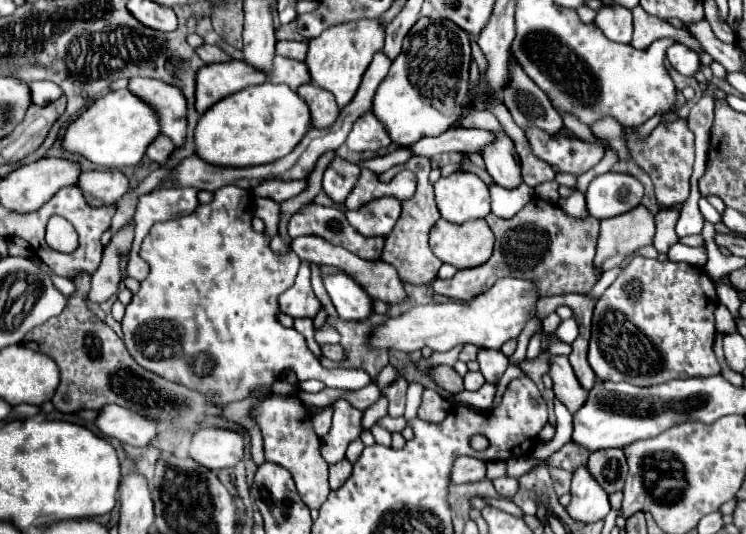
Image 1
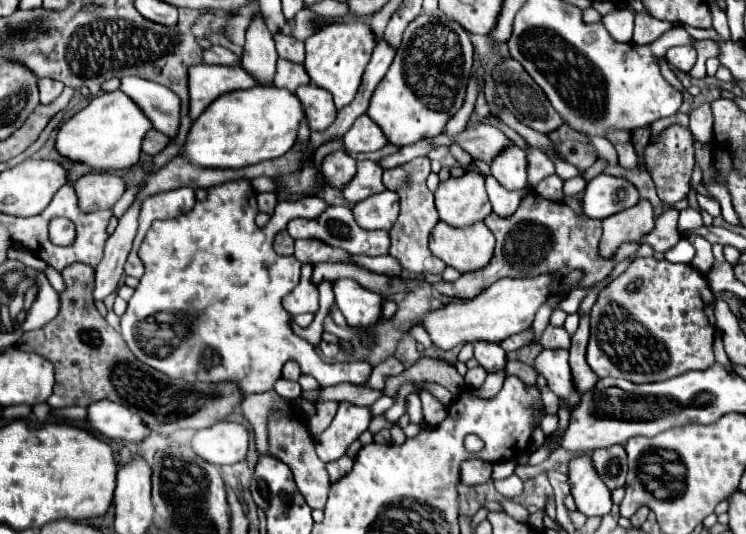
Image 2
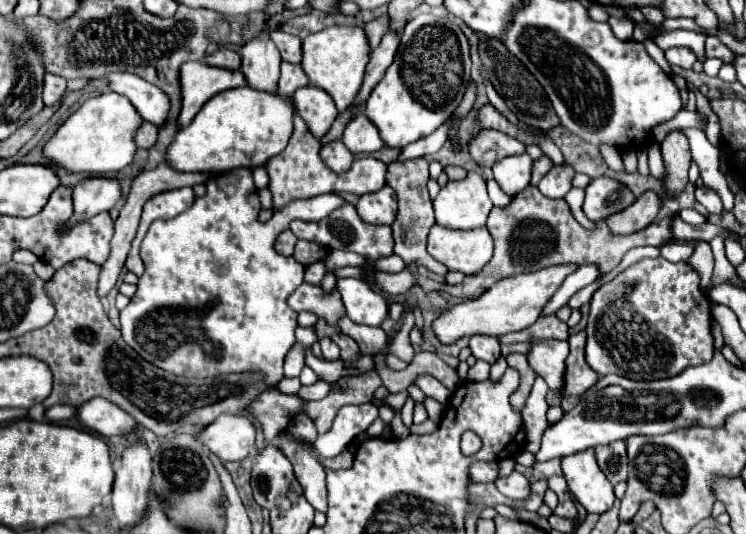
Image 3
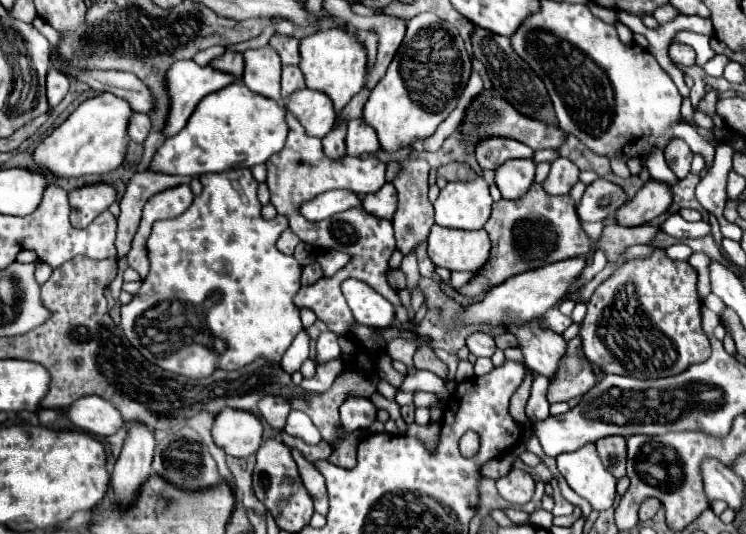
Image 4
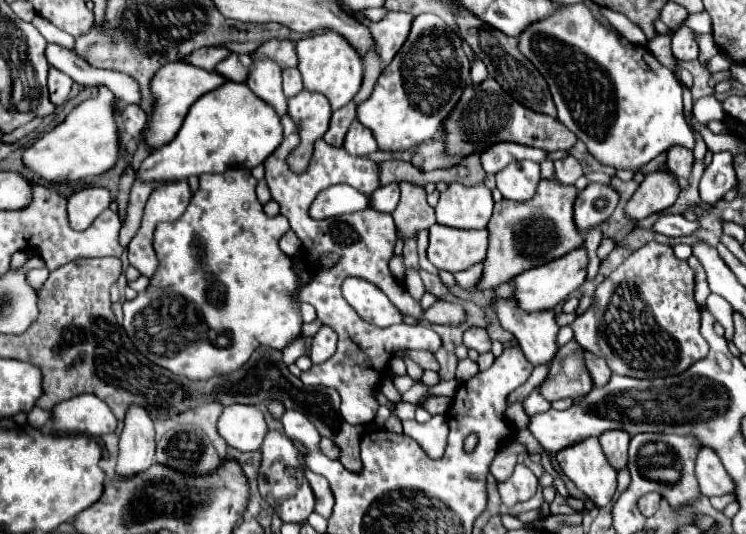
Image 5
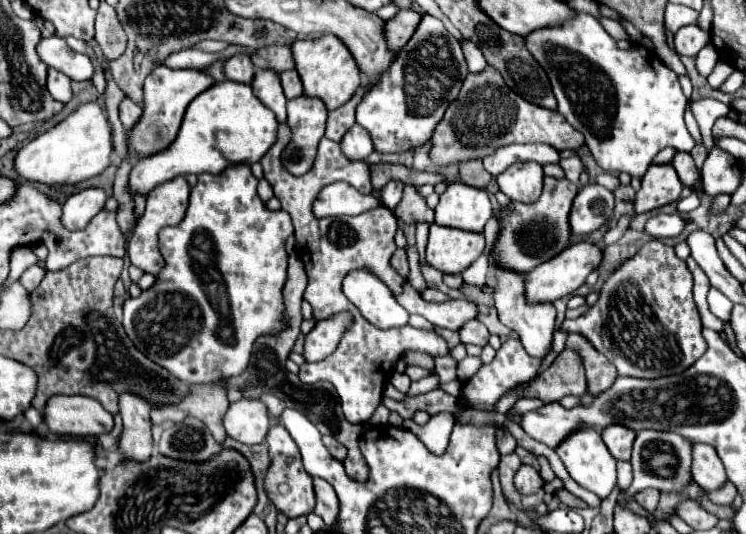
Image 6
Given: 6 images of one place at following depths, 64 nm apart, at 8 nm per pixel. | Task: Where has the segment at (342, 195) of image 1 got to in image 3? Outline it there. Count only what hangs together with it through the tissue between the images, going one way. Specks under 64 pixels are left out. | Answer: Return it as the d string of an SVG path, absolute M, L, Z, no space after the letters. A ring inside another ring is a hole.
M334 140L330 144L326 144L320 152L322 160L328 164L328 168L332 168L334 172L344 172L350 168L354 156L348 152L348 148L342 144L342 140Z

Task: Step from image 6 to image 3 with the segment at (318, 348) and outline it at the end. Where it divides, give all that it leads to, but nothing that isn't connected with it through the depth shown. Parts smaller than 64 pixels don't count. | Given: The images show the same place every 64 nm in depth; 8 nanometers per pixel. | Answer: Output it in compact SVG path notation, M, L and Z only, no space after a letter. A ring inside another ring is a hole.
M324 336L324 338L320 338L318 342L320 342L320 348L322 348L324 360L338 360L338 358L340 358L340 348L336 346L336 342L334 342L332 338Z

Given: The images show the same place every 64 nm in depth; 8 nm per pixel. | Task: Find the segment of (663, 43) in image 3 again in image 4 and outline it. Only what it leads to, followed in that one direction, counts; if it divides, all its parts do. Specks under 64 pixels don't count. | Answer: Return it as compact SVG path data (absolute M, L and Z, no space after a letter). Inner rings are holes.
M678 32L676 40L680 40L680 42L694 48L698 58L696 65L700 67L716 56L716 52L712 50L712 44L710 44L712 36L702 36L702 34L696 34L696 32Z

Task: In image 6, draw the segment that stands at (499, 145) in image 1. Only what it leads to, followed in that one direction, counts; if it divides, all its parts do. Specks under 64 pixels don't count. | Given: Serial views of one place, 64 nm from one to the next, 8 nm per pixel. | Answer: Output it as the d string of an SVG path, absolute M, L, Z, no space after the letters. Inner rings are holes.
M536 162L512 164L498 178L500 190L514 202L534 202L542 192L544 170Z

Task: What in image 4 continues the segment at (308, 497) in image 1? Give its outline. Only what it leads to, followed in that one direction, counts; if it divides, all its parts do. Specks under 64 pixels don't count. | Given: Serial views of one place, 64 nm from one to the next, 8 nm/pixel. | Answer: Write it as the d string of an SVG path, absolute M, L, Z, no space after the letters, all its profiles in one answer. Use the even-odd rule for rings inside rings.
M292 450L292 456L294 456L296 464L298 464L302 482L304 482L304 486L308 488L308 492L310 492L310 496L314 500L314 510L318 514L326 516L330 504L328 504L328 492L326 492L326 480L324 480L324 476L298 450Z

